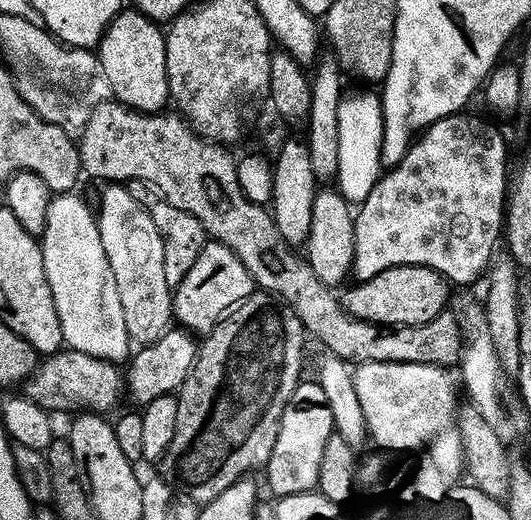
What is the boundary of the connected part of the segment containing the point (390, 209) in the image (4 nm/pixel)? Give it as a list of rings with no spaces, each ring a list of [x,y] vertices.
[[[466,112],[455,113],[451,116],[445,116],[441,120],[433,121],[423,132],[422,139],[416,138],[407,148],[406,153],[403,159],[397,166],[394,166],[392,169],[386,170],[381,177],[378,178],[378,181],[371,189],[371,193],[365,199],[358,208],[356,215],[354,216],[354,224],[353,224],[353,268],[351,270],[352,276],[358,282],[366,281],[369,278],[373,278],[375,275],[379,274],[380,271],[385,271],[386,269],[390,269],[393,266],[403,266],[403,265],[419,265],[426,266],[428,269],[433,269],[441,276],[445,277],[445,279],[451,282],[454,286],[457,285],[469,285],[476,281],[477,277],[481,274],[481,276],[488,270],[492,257],[496,252],[495,245],[498,239],[501,239],[503,228],[505,225],[505,206],[506,206],[506,198],[507,198],[507,175],[505,177],[505,173],[507,171],[507,145],[505,143],[505,139],[502,133],[491,123],[489,123],[485,119],[481,119],[475,115],[467,115]]]

